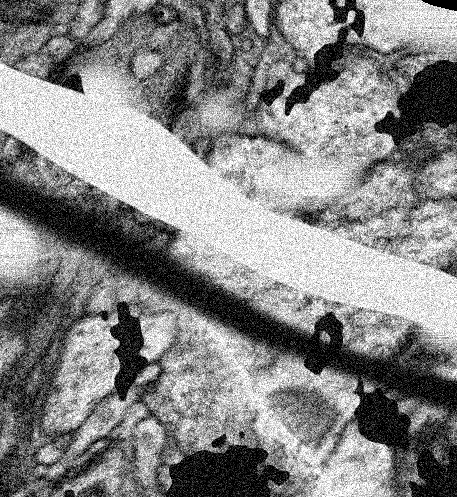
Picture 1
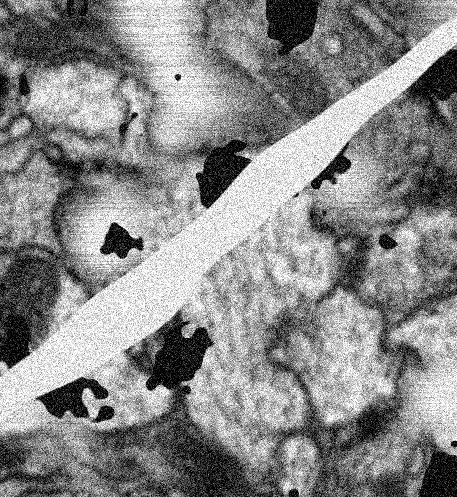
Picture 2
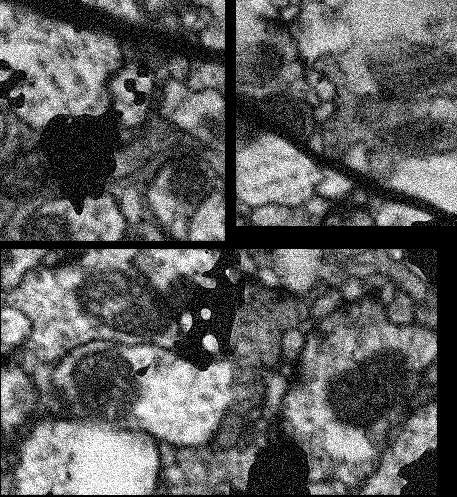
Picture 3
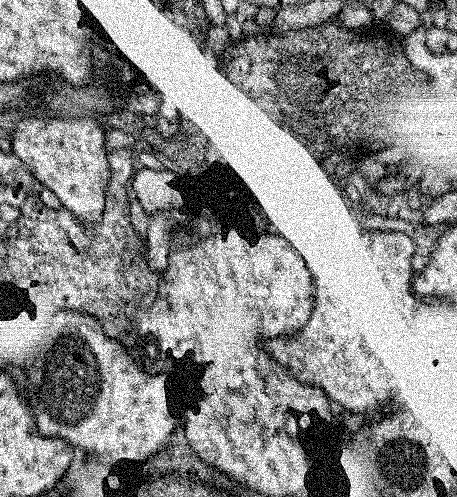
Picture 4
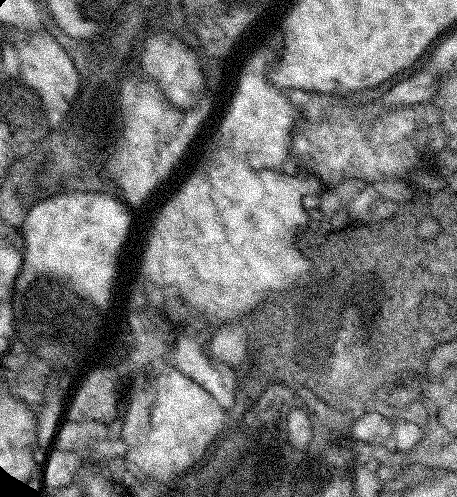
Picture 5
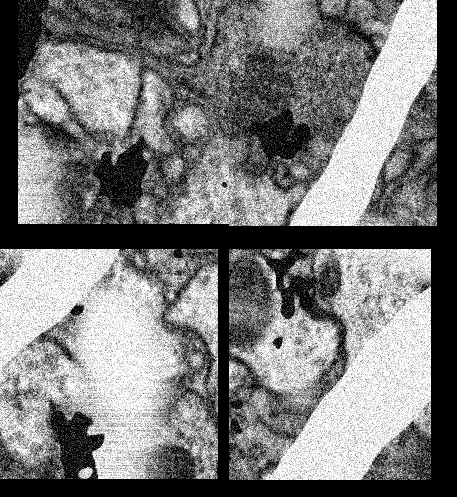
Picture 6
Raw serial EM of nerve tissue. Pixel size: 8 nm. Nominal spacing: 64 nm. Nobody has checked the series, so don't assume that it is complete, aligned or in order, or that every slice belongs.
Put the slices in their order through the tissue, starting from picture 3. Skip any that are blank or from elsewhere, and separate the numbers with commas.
3, 2, 5, 6, 1, 4

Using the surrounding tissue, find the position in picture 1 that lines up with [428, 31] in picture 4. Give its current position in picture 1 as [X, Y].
[80, 24]

